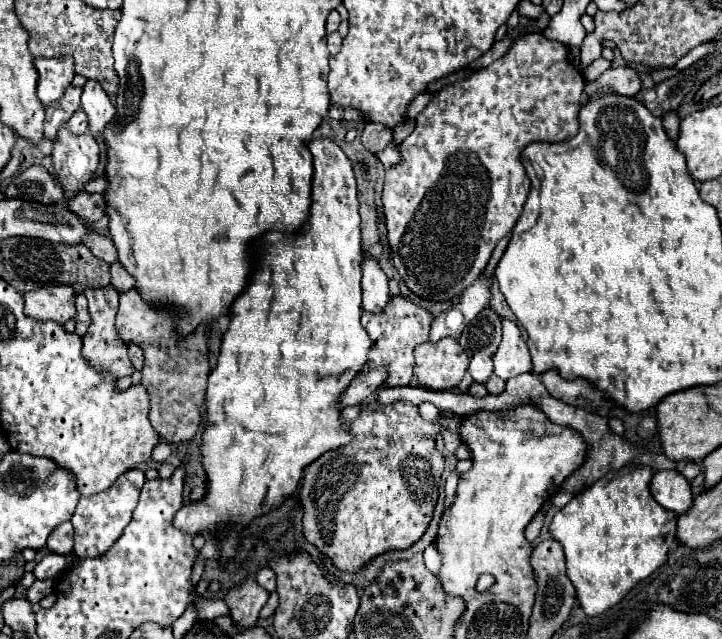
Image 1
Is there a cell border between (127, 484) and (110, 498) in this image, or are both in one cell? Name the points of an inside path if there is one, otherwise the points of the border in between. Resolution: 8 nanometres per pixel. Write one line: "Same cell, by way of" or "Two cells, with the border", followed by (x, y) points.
Same cell, by way of (119, 498)

